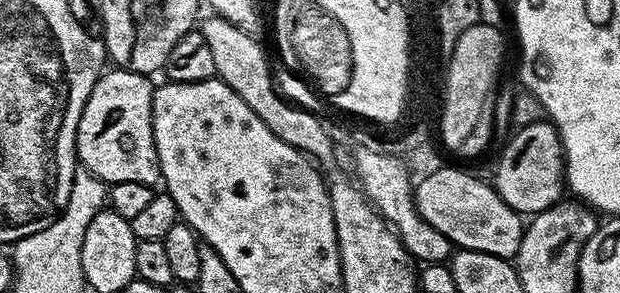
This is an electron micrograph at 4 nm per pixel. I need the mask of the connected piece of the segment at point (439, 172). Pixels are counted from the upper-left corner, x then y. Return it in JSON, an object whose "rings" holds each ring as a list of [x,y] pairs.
{"rings":[[[439,166],[428,171],[429,174],[421,182],[419,180],[414,187],[417,212],[429,225],[433,226],[444,237],[447,237],[454,247],[479,250],[512,261],[516,257],[522,242],[525,225],[522,215],[507,206],[492,185],[487,186],[481,179],[465,170],[462,167],[451,169],[448,166]]]}

